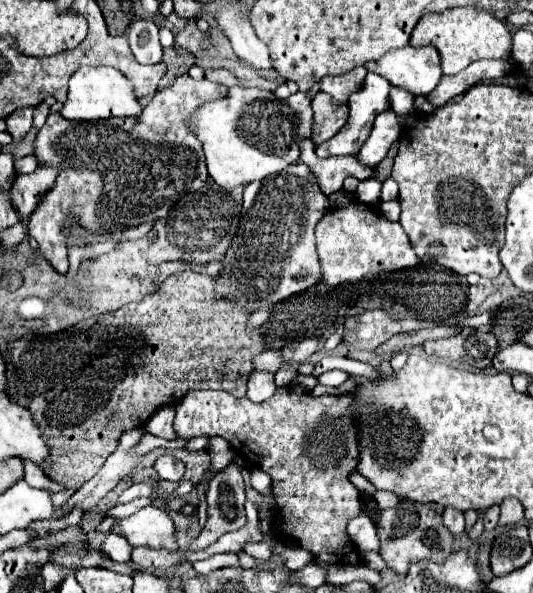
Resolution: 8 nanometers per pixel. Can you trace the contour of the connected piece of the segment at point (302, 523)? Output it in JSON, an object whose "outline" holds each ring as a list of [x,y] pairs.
{"outline":[[[296,386],[278,388],[268,400],[260,404],[252,404],[246,396],[236,398],[224,390],[196,390],[188,392],[184,400],[176,404],[174,432],[178,438],[194,438],[194,436],[220,436],[224,438],[232,450],[242,456],[248,464],[262,468],[272,478],[272,492],[278,498],[280,512],[276,516],[274,534],[276,536],[292,536],[300,542],[302,548],[310,550],[316,560],[324,560],[328,564],[360,564],[360,556],[356,546],[346,534],[346,522],[360,514],[360,494],[356,486],[348,480],[348,474],[356,470],[358,460],[358,432],[354,422],[350,420],[348,404],[352,396],[312,396],[306,390],[298,390]]]}

